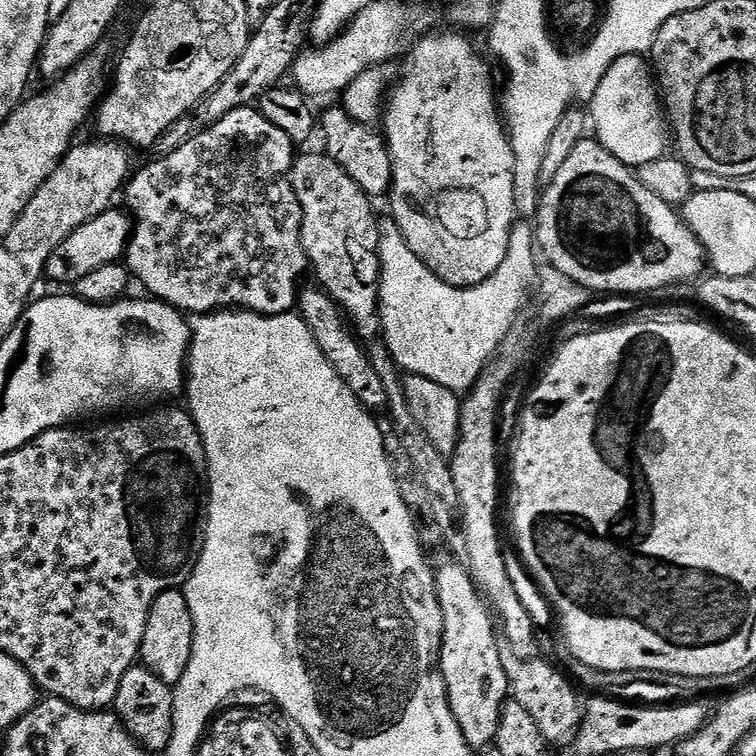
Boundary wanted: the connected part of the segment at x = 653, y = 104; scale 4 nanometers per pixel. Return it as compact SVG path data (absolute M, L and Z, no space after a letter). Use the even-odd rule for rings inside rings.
M643 55L618 58L606 70L590 101L590 124L601 146L633 170L669 155L670 124L653 69Z

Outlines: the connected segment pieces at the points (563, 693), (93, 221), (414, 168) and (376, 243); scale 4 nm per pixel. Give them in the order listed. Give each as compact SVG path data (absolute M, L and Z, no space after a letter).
M501 647L502 670L506 670L508 675L511 695L530 713L530 718L534 718L549 745L567 745L576 737L582 719L582 700L576 697L573 681L557 665L556 669L554 665L547 664L547 659L523 660L520 656L523 655L511 647Z
M110 207L98 214L98 218L90 218L90 222L78 226L78 230L74 230L74 234L70 234L70 238L66 238L66 242L62 242L62 246L58 246L54 254L50 254L44 267L47 279L52 279L56 284L74 286L93 270L123 261L128 251L128 241L132 239L134 225L131 215L124 210L119 212L118 208Z
M451 31L425 34L408 49L402 60L404 73L400 85L391 89L386 100L382 132L392 159L390 216L402 238L406 238L406 246L442 282L455 288L475 288L502 266L518 219L514 202L514 150L498 100L496 104L496 88L487 62L463 31Z
M312 152L309 156L297 155L292 162L292 185L294 194L302 206L302 242L308 255L311 271L316 271L319 287L323 288L337 304L345 317L354 325L359 339L369 342L381 335L380 327L380 225L376 212L372 209L373 201L326 154L320 156Z

